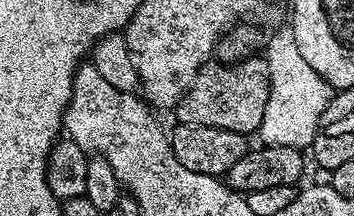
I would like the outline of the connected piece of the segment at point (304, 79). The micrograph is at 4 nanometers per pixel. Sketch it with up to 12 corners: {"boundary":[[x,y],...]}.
{"boundary":[[293,26],[264,43],[265,146],[306,149],[332,88],[304,61]]}

